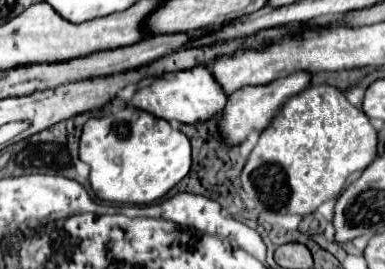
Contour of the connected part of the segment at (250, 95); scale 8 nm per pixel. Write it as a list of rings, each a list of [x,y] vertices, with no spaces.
[[[300,71],[300,73],[294,73],[294,75],[288,75],[284,79],[276,79],[274,83],[268,83],[268,85],[260,85],[260,87],[242,87],[240,91],[236,91],[228,103],[226,103],[226,109],[222,113],[222,119],[218,123],[220,131],[222,131],[222,137],[226,141],[226,145],[236,145],[236,143],[242,143],[248,139],[250,131],[258,129],[258,131],[264,131],[268,127],[268,123],[272,121],[274,113],[282,107],[282,103],[300,93],[302,89],[306,89],[310,85],[310,71]]]

